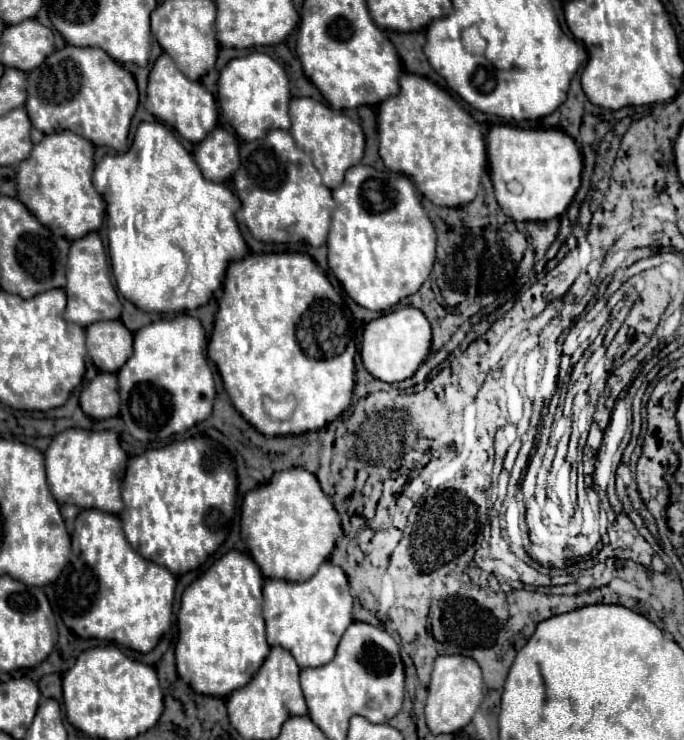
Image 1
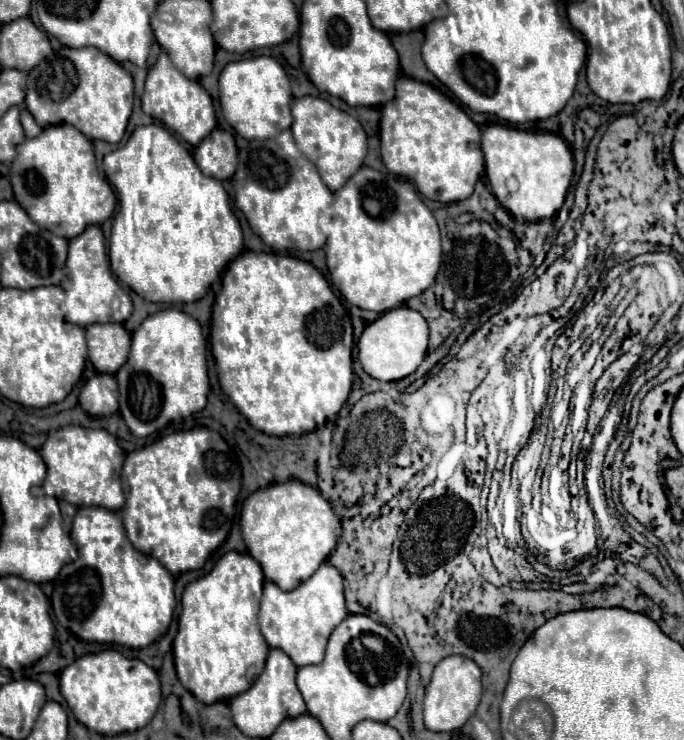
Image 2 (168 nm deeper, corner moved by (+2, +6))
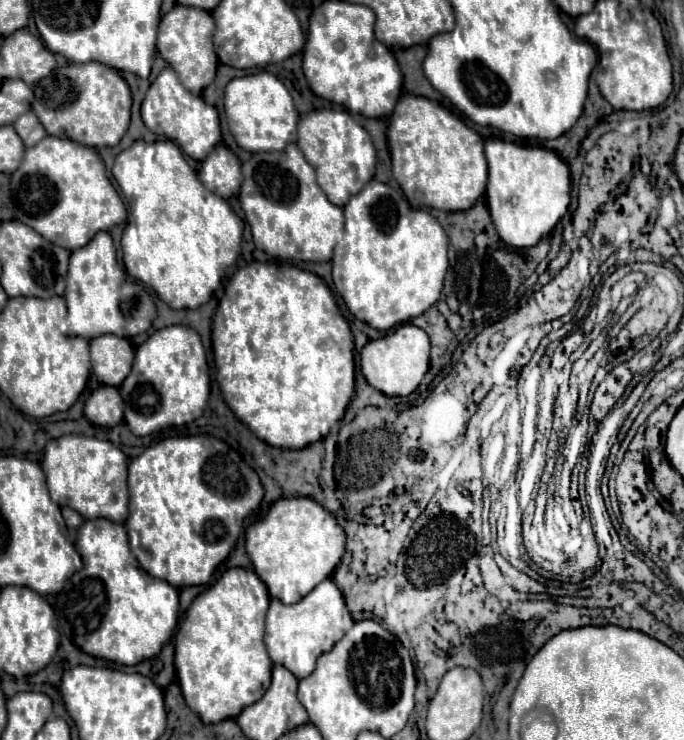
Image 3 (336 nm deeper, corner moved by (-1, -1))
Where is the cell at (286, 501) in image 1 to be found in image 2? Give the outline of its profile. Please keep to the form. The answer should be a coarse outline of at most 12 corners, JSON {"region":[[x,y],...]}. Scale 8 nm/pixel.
{"region":[[271,484],[243,502],[241,536],[289,592],[335,550],[319,490]]}

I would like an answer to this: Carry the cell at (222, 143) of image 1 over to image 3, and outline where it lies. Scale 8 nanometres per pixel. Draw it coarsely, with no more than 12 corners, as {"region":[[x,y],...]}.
{"region":[[218,143],[200,163],[208,191],[234,197],[242,183],[240,161]]}

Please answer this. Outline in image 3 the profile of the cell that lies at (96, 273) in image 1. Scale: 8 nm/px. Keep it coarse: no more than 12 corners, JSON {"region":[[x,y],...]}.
{"region":[[106,231],[70,255],[68,335],[134,337],[156,315]]}

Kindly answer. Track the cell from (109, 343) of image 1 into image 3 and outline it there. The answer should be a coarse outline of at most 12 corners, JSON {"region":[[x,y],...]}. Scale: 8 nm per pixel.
{"region":[[118,335],[90,341],[100,383],[118,387],[130,373],[134,347]]}

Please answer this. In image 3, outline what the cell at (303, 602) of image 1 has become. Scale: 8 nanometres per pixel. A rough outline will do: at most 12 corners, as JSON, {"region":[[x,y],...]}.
{"region":[[332,579],[292,605],[270,599],[264,643],[298,679],[344,635]]}

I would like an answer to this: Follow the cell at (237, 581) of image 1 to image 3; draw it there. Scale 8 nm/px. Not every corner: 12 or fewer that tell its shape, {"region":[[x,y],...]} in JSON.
{"region":[[228,569],[176,633],[176,677],[204,723],[268,689],[270,595]]}

